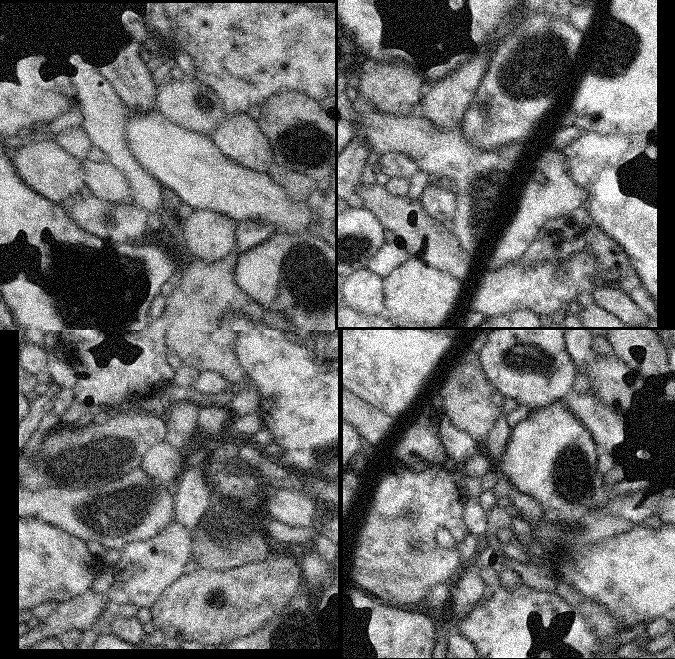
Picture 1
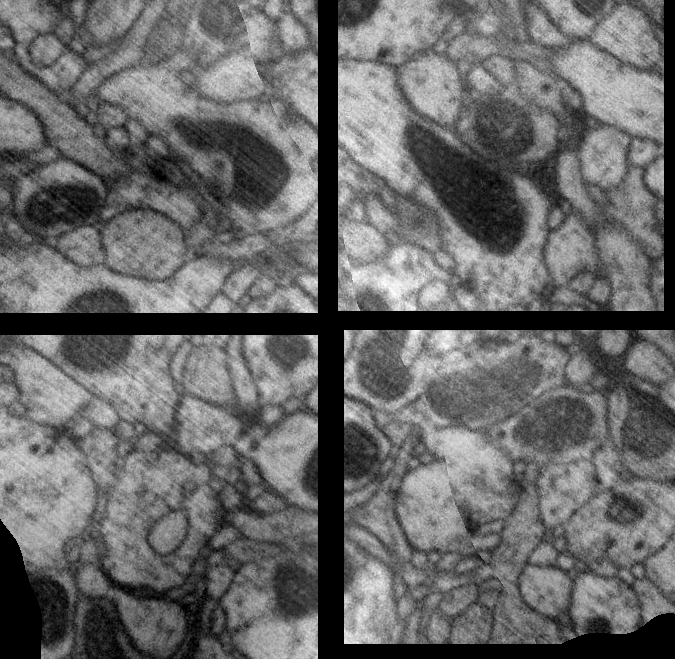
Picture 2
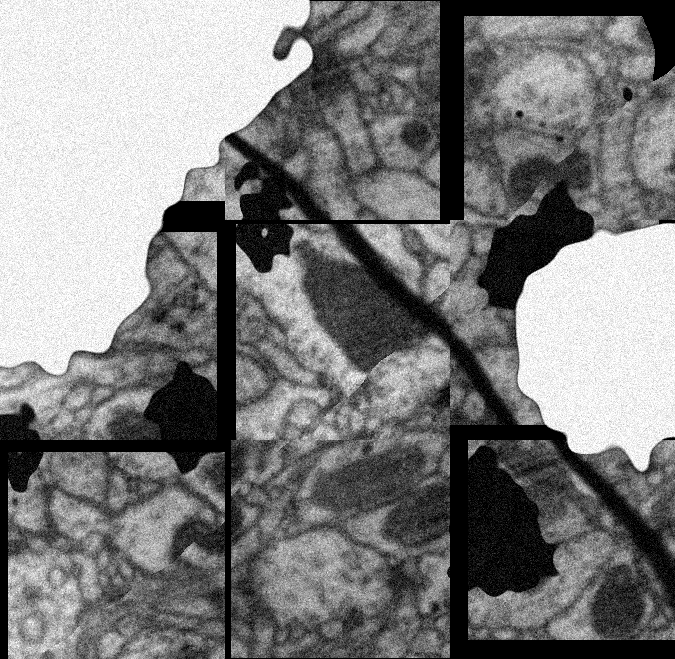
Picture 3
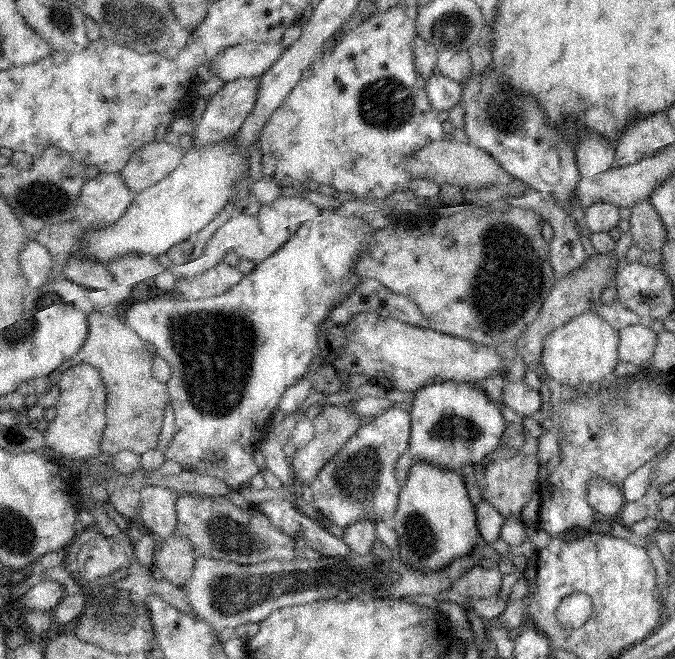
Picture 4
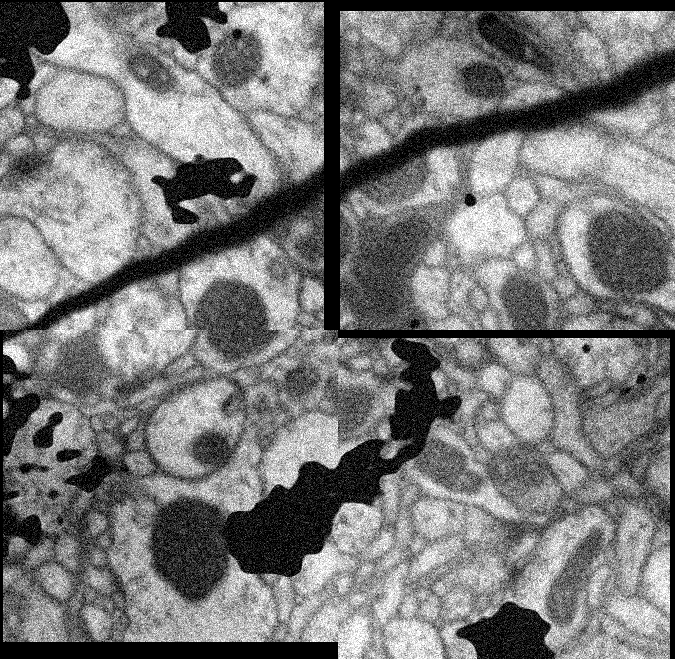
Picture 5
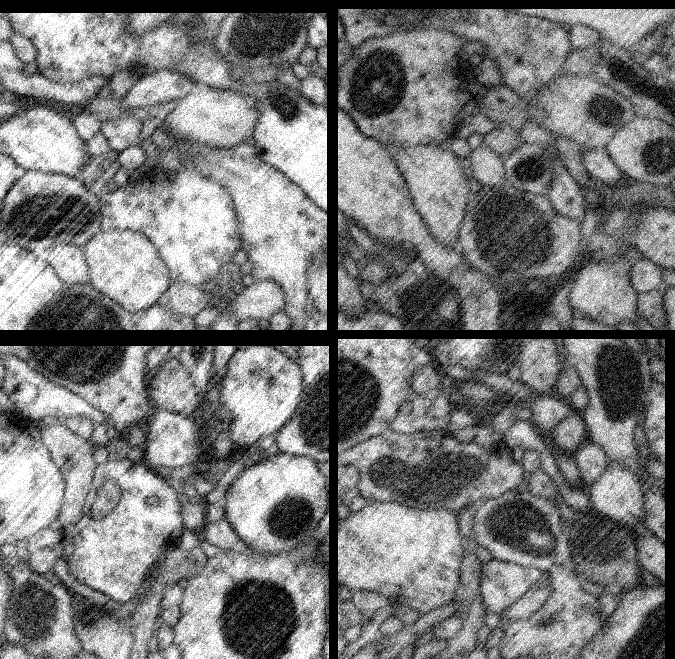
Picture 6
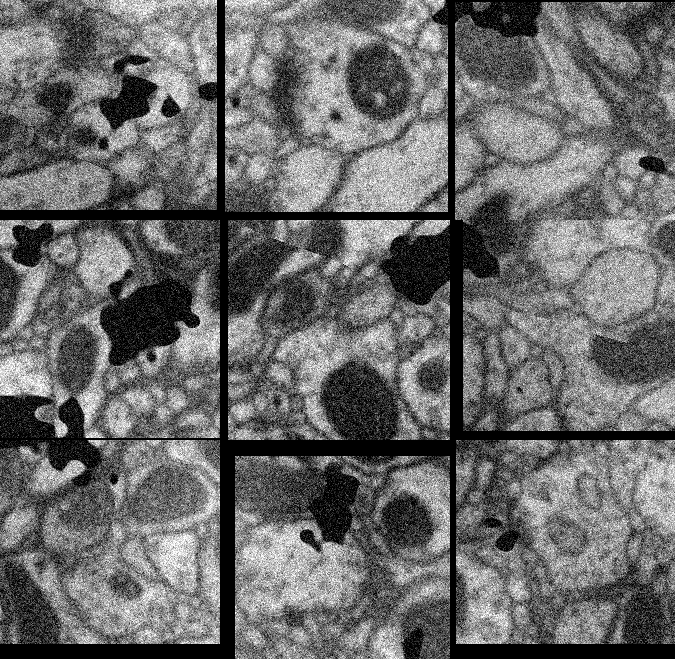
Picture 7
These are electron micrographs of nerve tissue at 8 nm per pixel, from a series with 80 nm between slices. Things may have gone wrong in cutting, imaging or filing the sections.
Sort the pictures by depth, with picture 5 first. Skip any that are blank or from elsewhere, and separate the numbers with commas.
5, 6, 7, 2, 3, 1, 4

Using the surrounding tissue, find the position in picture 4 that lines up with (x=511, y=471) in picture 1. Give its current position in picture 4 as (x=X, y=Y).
(x=477, y=540)

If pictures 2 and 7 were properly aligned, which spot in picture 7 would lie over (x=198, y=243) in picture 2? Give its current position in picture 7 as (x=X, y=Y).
(x=560, y=289)

